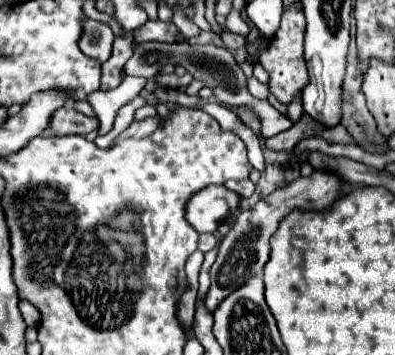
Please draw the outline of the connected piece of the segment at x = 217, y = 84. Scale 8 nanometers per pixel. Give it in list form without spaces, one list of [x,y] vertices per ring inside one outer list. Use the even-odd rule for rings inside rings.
[[[148,41],[148,43],[140,43],[134,47],[134,55],[128,59],[128,63],[124,65],[124,71],[128,75],[138,75],[138,77],[144,77],[144,79],[152,79],[162,65],[166,63],[172,63],[172,65],[182,65],[194,79],[202,81],[206,87],[210,87],[214,91],[214,97],[218,99],[218,103],[230,107],[230,109],[248,109],[252,111],[254,115],[258,115],[260,119],[260,125],[262,125],[262,137],[274,137],[286,129],[292,127],[292,121],[282,115],[276,107],[272,107],[268,101],[262,101],[262,99],[256,99],[248,93],[248,87],[246,87],[246,77],[240,69],[240,65],[236,63],[234,55],[224,49],[224,47],[216,47],[212,43],[208,45],[190,45],[188,41],[184,43],[156,43],[156,41]]]

